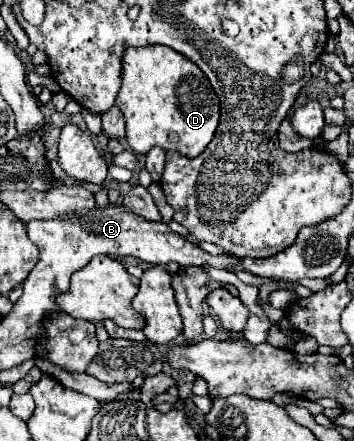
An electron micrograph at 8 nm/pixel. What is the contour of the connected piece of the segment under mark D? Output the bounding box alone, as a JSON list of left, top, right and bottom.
[115,45,219,157]

